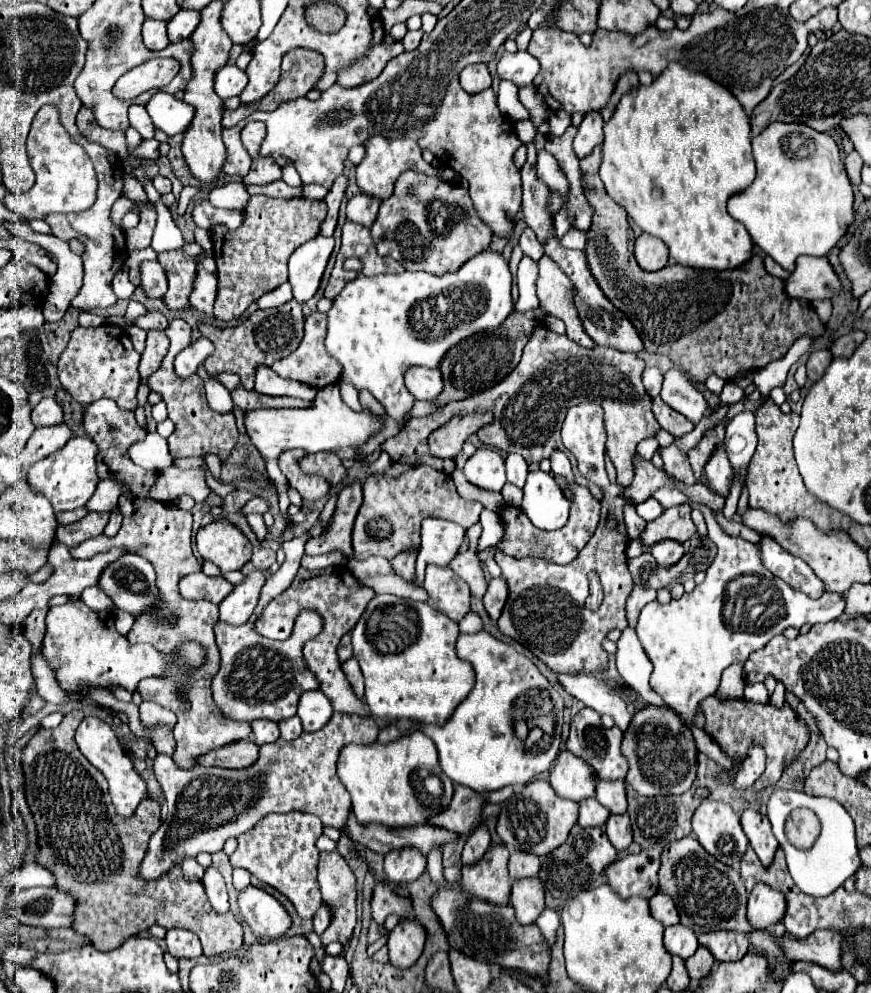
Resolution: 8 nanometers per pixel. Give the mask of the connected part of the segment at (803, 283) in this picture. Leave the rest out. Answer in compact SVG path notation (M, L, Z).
M812 255L798 257L796 269L786 279L786 293L796 299L806 301L830 299L840 291L842 283L826 257L812 257Z

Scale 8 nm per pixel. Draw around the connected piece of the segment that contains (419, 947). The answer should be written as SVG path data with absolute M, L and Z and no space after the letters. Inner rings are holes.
M402 919L390 931L390 937L388 937L390 963L400 969L414 965L424 951L426 939L428 939L428 931L420 921Z

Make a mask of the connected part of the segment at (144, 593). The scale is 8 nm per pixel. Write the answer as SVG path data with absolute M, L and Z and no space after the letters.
M126 553L118 561L112 561L110 565L106 565L106 569L102 571L102 575L98 579L98 587L114 601L114 605L118 609L128 611L132 615L138 615L138 613L144 613L152 607L156 609L158 589L156 589L154 581L156 581L156 575L154 575L154 569L152 569L150 561L144 559L142 555Z

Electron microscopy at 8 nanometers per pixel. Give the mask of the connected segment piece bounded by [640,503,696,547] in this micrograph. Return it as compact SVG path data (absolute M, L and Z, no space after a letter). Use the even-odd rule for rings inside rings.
M682 503L678 507L666 509L658 519L650 521L642 533L642 541L650 547L662 539L676 539L684 543L696 533L696 525L692 521L692 507Z

